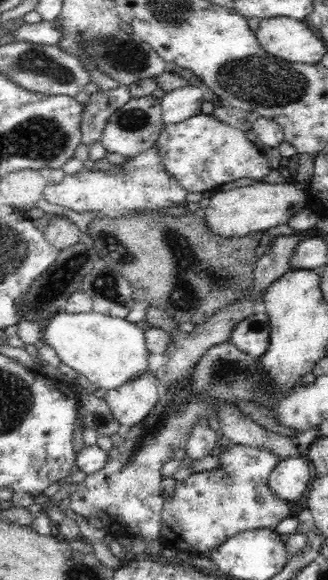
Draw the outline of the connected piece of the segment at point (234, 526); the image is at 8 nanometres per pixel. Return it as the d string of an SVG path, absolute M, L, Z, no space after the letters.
M223 442L217 468L191 473L183 482L177 481L173 496L164 500L163 546L191 552L195 557L207 557L236 534L276 529L293 512L291 502L271 493L269 478L278 462L270 446Z

